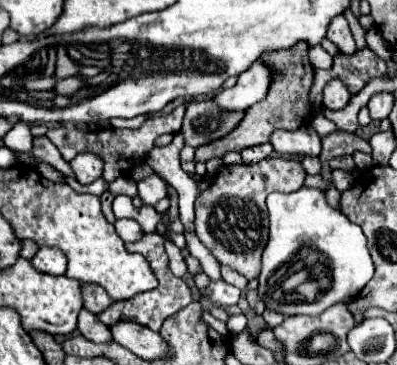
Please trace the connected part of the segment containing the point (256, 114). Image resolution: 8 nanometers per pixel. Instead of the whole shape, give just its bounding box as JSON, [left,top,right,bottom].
[194,41,314,163]

